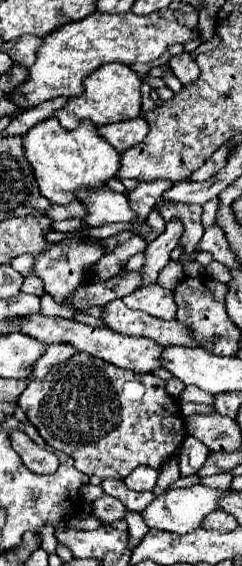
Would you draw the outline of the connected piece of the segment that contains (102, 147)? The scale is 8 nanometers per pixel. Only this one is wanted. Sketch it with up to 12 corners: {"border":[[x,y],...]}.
{"border":[[49,117],[23,135],[39,193],[73,201],[101,187],[119,153],[83,119]]}

